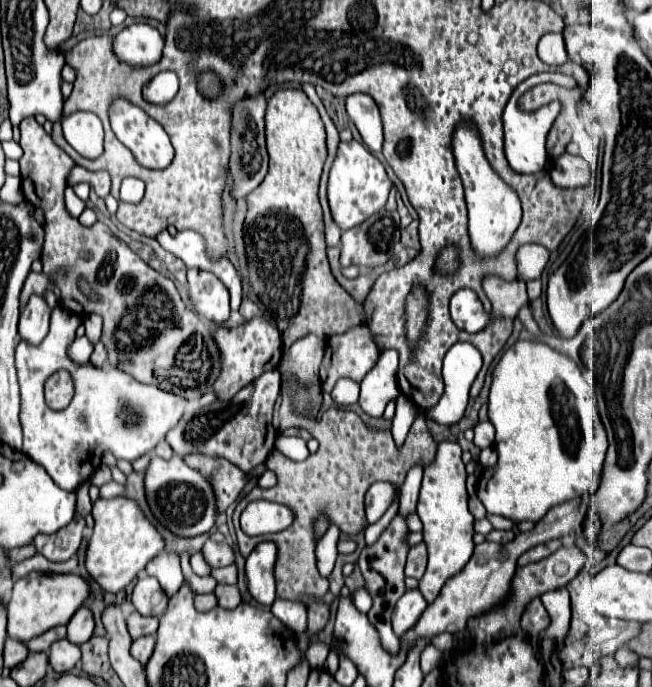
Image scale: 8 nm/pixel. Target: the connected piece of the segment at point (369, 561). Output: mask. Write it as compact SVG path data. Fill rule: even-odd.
M395 516L395 520L389 524L389 528L381 534L381 538L373 544L373 546L367 546L363 548L357 564L361 568L361 574L363 574L363 580L365 580L365 590L371 594L373 598L373 606L369 610L369 622L373 624L373 628L379 632L379 640L381 640L381 646L389 652L389 654L399 654L399 638L393 634L391 630L391 612L397 604L397 600L405 594L405 562L407 562L407 554L411 550L409 542L407 542L407 536L409 536L409 528L405 524L405 520L401 516Z

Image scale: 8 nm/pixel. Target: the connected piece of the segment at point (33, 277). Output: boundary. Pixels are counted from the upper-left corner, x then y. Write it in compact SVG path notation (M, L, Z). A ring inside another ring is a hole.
M31 272L31 274L27 276L27 280L25 280L23 290L21 290L21 306L25 306L25 302L29 300L31 294L43 296L43 292L49 290L49 288L53 288L53 284L51 284L51 280L49 280L43 272L41 272L41 274Z

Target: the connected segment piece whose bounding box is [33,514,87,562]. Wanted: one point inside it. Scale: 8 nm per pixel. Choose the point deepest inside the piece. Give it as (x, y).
(61, 546)

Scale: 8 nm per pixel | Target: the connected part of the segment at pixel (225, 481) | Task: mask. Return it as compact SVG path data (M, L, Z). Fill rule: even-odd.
M187 454L185 462L193 468L199 468L213 482L219 512L223 512L229 504L233 504L241 494L243 486L247 484L247 474L225 458L213 458L205 454Z

